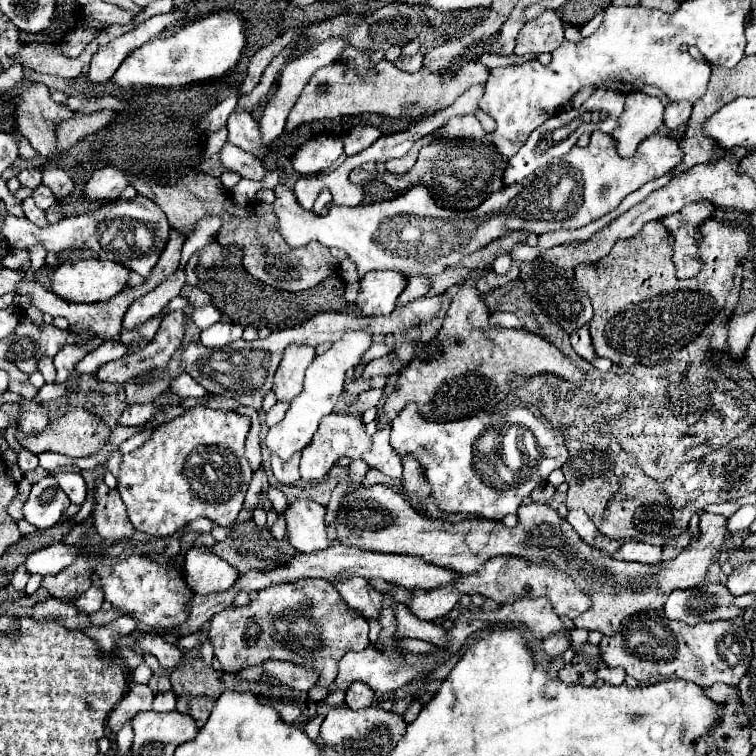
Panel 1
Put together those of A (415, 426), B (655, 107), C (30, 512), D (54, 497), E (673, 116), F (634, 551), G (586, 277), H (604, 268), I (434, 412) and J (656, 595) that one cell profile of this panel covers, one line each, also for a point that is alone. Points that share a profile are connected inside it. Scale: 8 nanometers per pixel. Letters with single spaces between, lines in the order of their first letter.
A
B
C D
E
F
G H
I
J

